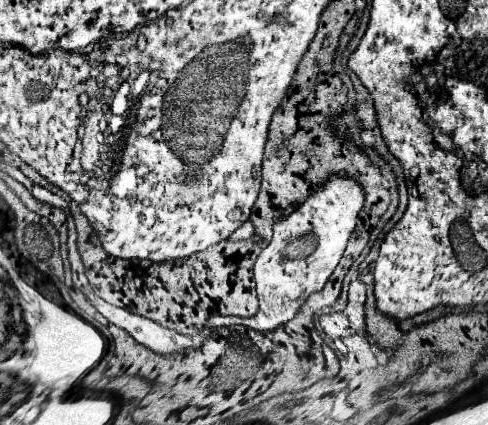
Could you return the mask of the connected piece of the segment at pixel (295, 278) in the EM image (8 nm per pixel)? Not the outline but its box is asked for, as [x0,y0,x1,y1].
[239,174,365,330]

